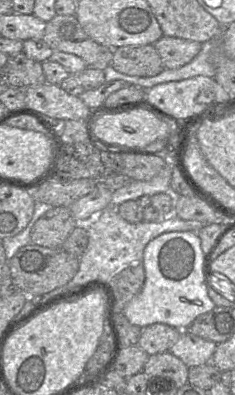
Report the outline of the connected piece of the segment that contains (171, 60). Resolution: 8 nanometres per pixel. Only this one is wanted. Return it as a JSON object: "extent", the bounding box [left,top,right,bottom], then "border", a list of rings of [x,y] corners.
{"extent":[154,36,201,68],"border":[[[161,36],[154,44],[164,68],[178,68],[190,62],[200,51],[201,42]]]}

